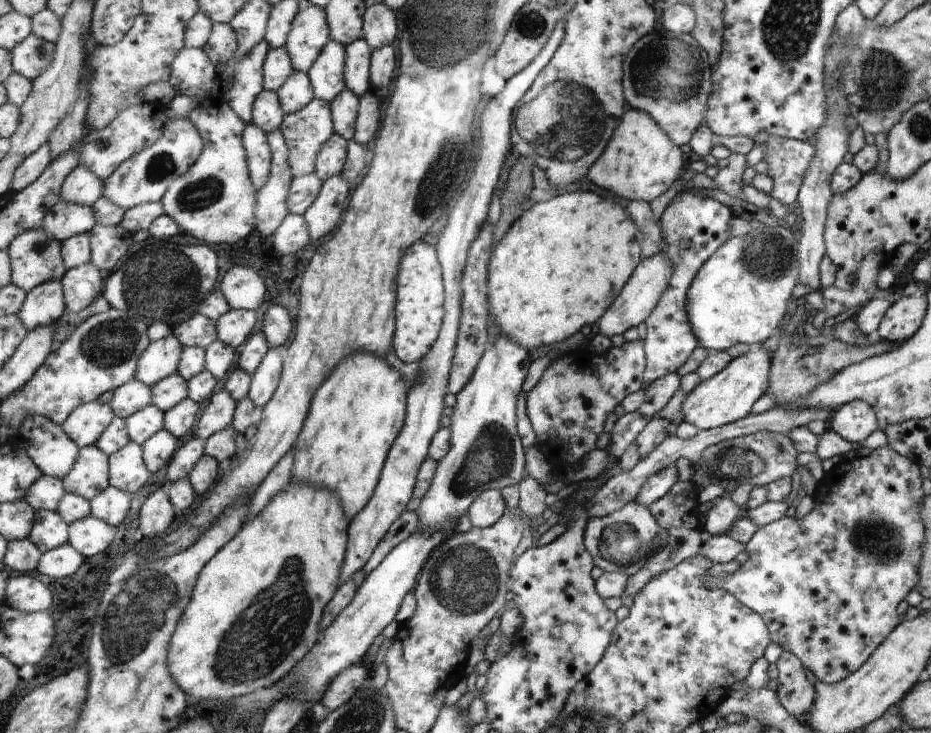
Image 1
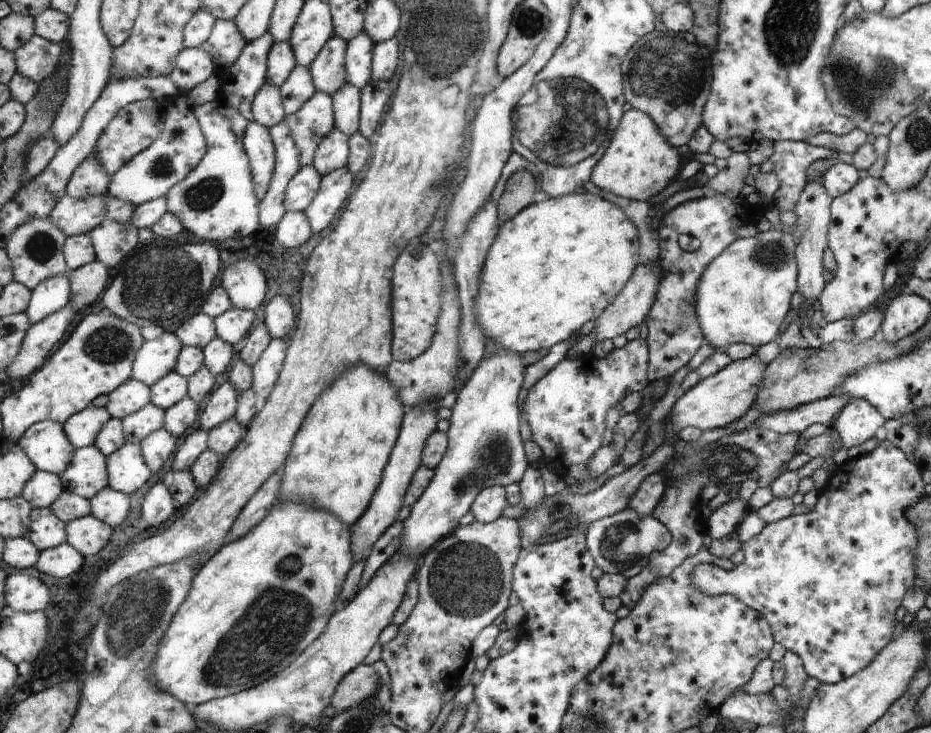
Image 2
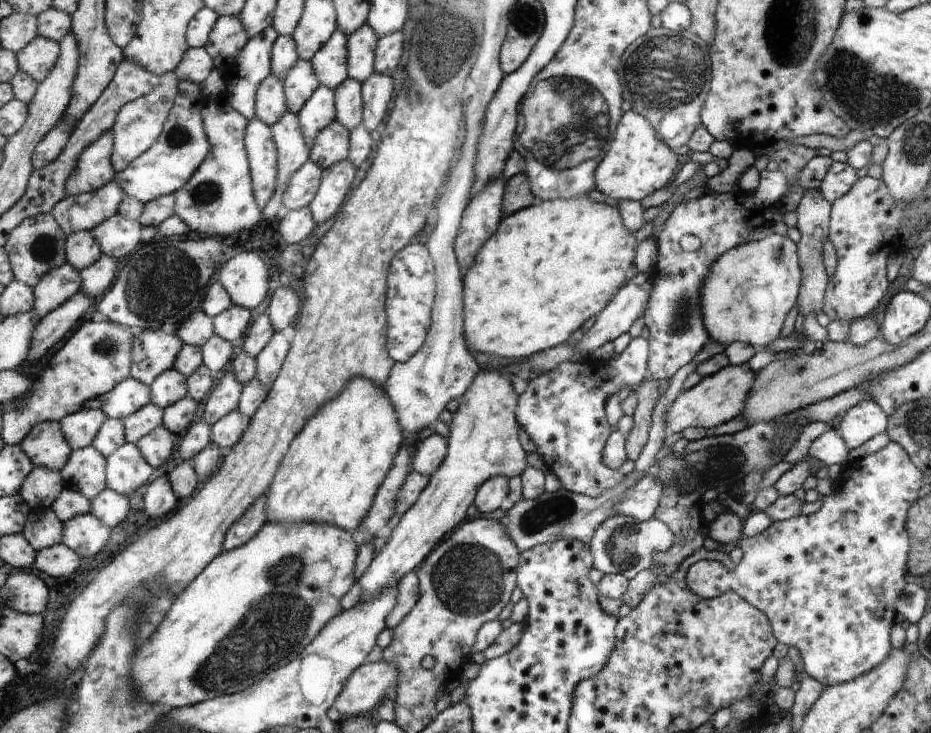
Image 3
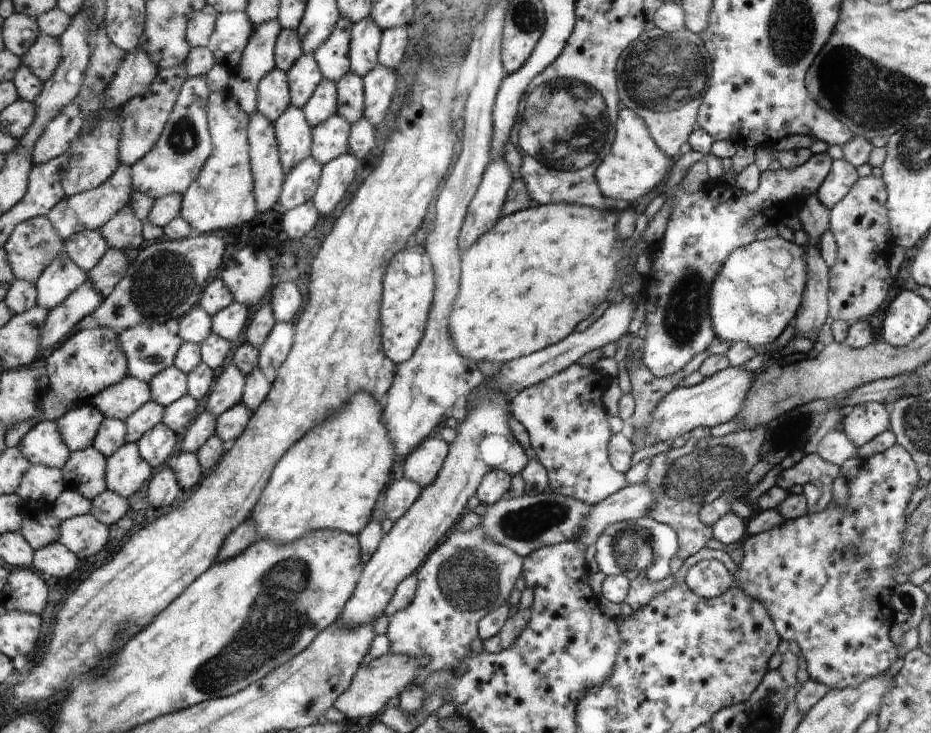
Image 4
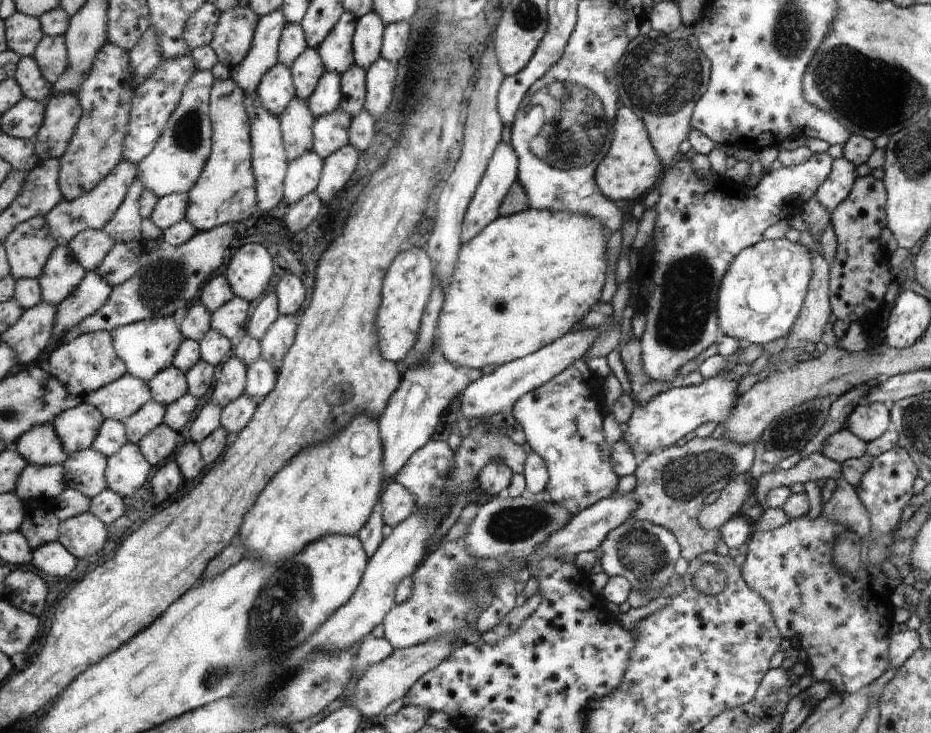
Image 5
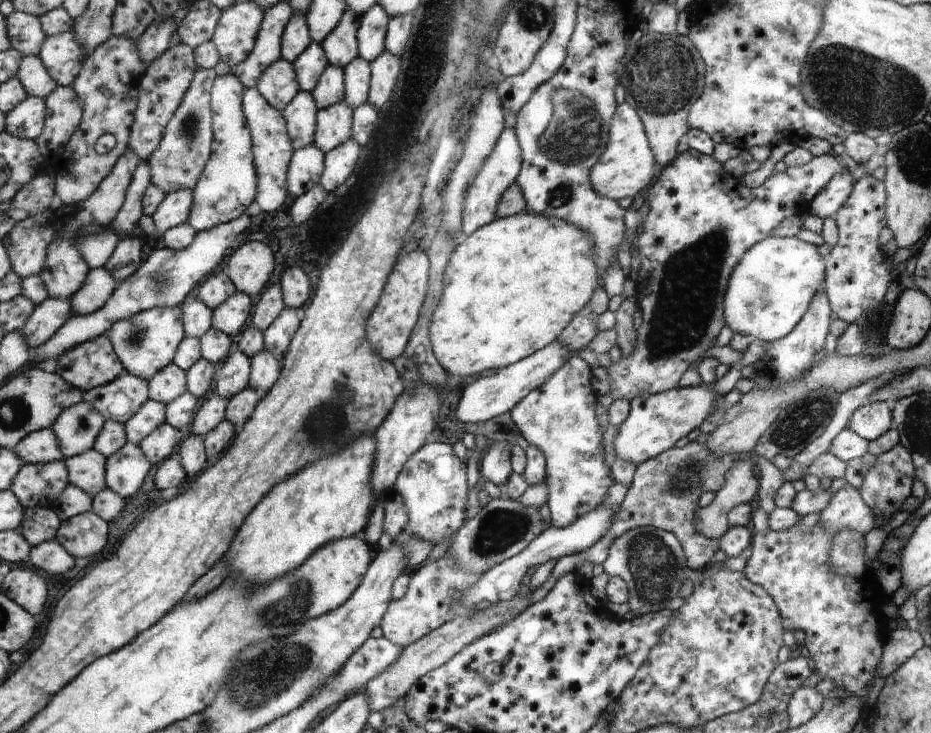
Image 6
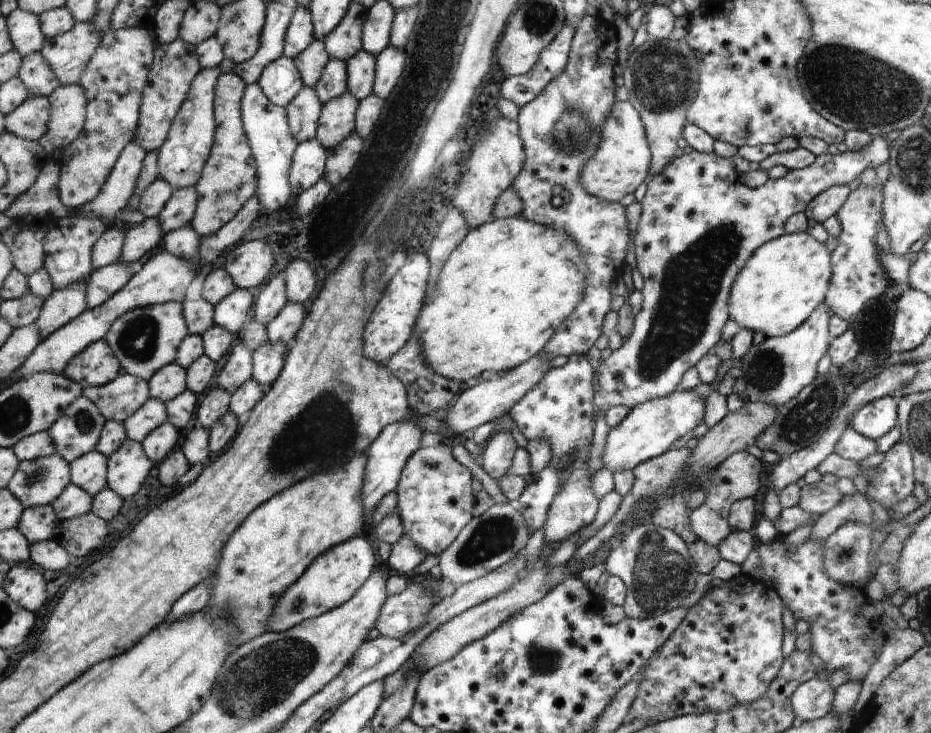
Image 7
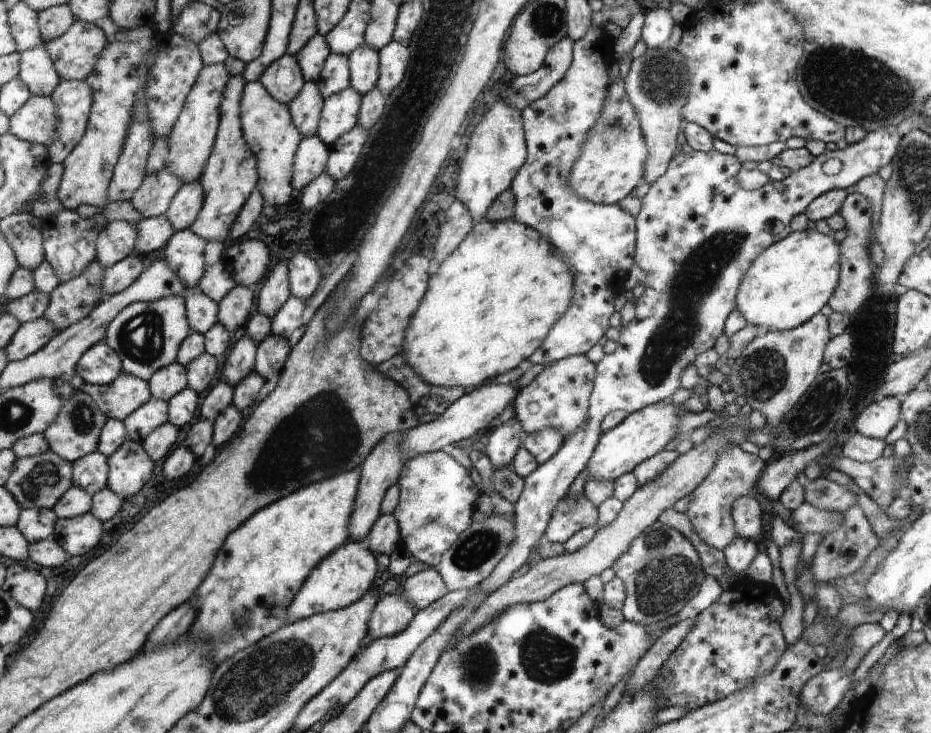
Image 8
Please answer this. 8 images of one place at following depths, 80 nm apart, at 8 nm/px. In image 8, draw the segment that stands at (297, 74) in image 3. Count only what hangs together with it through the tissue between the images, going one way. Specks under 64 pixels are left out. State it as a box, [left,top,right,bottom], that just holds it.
[295,34,332,83]

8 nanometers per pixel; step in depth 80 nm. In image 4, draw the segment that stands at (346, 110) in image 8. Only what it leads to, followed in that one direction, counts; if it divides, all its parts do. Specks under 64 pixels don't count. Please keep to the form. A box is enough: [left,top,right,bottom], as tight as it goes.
[312,113,352,167]

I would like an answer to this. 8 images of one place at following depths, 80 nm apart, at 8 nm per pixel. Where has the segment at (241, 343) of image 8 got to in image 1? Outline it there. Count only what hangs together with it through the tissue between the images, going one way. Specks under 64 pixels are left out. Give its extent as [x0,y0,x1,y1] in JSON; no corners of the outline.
[194,389,236,443]

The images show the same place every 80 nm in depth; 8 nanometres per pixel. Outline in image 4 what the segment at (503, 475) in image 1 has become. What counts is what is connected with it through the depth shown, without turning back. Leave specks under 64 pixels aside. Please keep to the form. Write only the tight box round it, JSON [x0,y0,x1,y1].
[337,393,529,627]

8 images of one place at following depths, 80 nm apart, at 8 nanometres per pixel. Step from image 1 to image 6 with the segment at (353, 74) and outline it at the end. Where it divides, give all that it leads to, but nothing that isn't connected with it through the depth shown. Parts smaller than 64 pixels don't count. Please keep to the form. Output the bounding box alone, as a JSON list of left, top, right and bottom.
[358,4,390,62]

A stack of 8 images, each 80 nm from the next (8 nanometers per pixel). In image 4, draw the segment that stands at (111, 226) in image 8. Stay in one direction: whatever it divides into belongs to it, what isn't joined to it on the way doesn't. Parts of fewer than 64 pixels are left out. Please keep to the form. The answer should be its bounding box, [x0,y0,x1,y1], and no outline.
[66,230,111,273]

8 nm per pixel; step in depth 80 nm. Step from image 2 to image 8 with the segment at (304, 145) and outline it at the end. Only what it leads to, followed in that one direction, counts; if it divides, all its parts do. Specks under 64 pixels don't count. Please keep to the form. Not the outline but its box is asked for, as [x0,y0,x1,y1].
[316,54,351,99]

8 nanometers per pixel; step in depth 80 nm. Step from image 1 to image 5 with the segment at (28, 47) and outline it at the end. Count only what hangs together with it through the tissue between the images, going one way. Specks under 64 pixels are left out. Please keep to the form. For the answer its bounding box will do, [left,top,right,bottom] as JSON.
[34,35,69,85]

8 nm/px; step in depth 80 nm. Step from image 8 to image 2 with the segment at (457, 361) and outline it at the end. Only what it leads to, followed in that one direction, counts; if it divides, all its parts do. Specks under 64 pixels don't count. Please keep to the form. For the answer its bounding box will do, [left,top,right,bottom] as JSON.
[477,192,638,354]

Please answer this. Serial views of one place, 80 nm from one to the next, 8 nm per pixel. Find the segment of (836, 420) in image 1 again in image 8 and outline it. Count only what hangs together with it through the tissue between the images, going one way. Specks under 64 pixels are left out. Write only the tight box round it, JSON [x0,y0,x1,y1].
[854,397,901,440]

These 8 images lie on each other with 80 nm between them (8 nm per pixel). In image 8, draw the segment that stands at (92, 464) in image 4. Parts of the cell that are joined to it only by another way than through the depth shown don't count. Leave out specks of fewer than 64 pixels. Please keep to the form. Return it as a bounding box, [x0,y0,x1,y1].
[75,450,111,495]

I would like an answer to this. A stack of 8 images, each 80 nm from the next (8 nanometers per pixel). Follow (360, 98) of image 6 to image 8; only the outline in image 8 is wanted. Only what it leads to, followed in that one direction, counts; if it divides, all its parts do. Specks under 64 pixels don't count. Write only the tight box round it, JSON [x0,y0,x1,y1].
[349,44,379,96]

